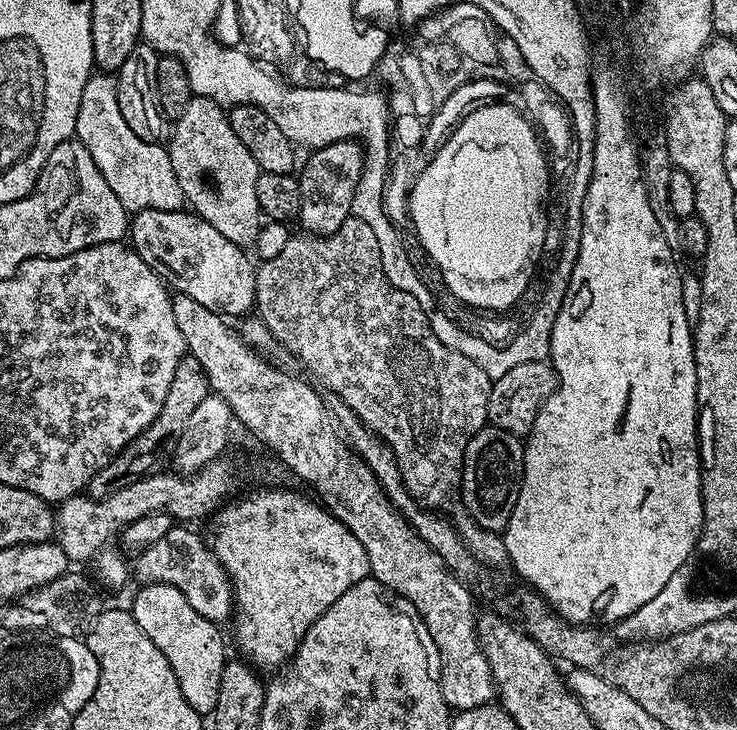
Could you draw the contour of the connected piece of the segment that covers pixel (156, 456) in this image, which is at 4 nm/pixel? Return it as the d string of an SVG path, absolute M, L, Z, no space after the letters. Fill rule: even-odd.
M186 354L178 362L178 370L174 370L174 382L170 382L170 391L166 394L166 402L162 402L162 410L158 410L158 418L138 434L126 447L112 458L86 486L87 495L93 500L105 500L110 494L130 486L130 482L138 482L143 476L150 476L161 471L164 464L173 459L178 438L182 438L182 430L186 430L186 421L194 409L210 395L208 379L198 362L191 354Z

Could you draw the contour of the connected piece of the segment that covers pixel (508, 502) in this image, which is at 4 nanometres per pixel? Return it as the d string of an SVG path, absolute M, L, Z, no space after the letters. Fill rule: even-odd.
M485 426L468 438L468 444L464 448L460 499L464 502L464 508L474 518L474 522L478 522L478 526L488 528L491 532L499 533L504 525L507 524L508 515L512 513L512 505L518 491L518 481L522 475L523 466L524 445L521 437L512 436L508 432L503 432L500 428Z

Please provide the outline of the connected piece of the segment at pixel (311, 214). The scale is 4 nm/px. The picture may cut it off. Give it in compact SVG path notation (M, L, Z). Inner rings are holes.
M339 140L333 144L327 144L315 149L309 155L312 157L305 162L304 169L302 169L302 164L298 172L300 181L300 215L298 224L304 227L301 229L305 233L314 236L329 236L334 234L334 230L338 230L338 226L342 226L342 222L346 222L348 217L352 215L352 203L354 202L356 187L360 184L360 175L364 173L365 155L365 149L357 141Z

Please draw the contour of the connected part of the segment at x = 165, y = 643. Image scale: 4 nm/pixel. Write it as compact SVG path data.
M145 584L137 589L136 597L130 603L134 622L138 622L146 638L166 654L166 662L170 662L170 670L174 670L174 678L178 678L182 698L186 698L189 706L201 714L215 713L218 686L226 663L224 640L216 629L219 628L217 621L202 618L202 614L186 602L186 594L174 586Z

